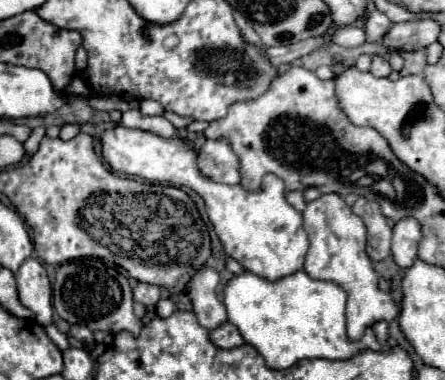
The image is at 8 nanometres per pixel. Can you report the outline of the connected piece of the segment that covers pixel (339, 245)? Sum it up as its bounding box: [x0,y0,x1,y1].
[303,193,399,339]

